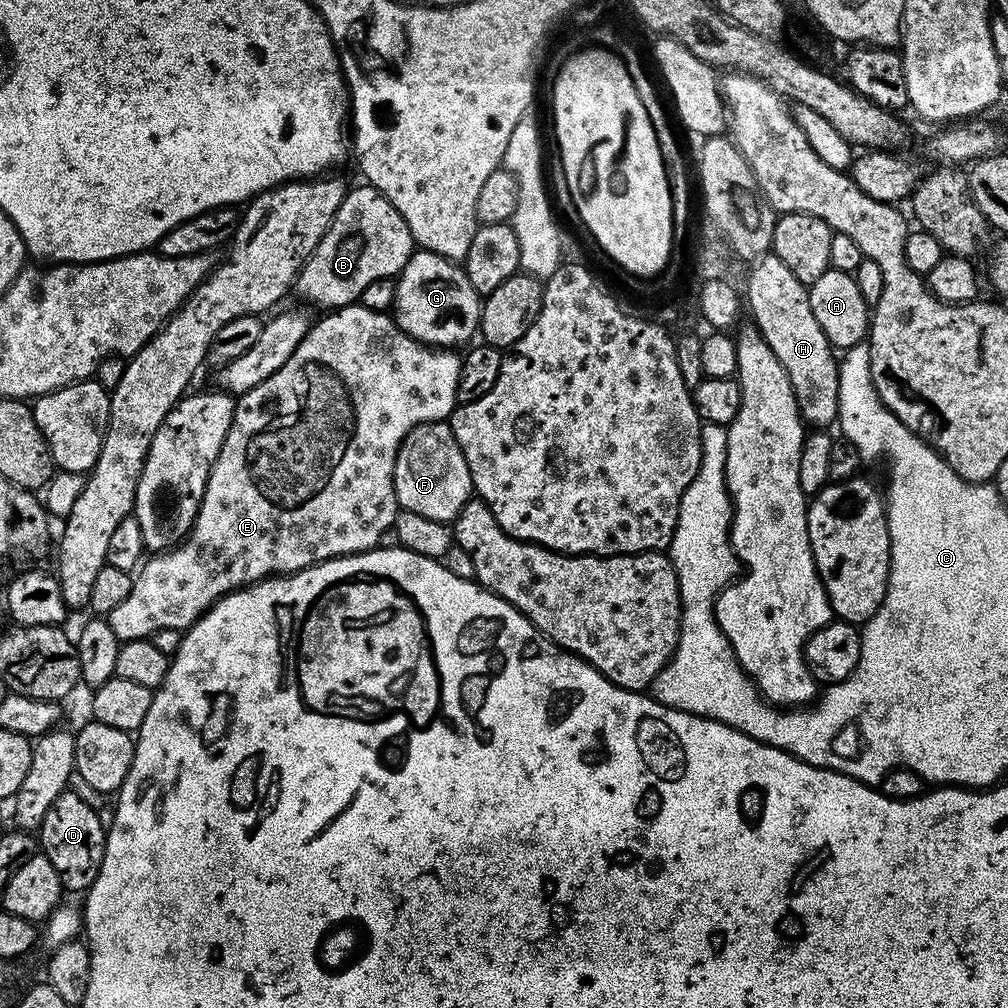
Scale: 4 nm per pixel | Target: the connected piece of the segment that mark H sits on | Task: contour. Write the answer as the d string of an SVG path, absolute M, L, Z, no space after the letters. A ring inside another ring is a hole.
M765 254L751 265L748 281L742 284L742 296L746 308L752 311L751 323L762 334L762 338L774 350L774 358L782 362L786 378L794 390L798 402L800 418L805 425L824 430L827 424L836 424L840 415L840 379L838 378L837 353L832 343L822 334L822 326L814 319L814 310L810 310L808 289L778 257Z

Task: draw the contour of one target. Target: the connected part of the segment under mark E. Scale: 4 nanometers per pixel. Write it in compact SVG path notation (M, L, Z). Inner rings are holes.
M357 302L346 308L329 311L320 321L313 323L308 329L306 338L286 358L284 365L266 382L254 386L248 392L239 393L236 409L230 430L222 442L222 450L218 450L218 458L212 464L212 473L208 475L204 497L196 515L196 521L188 535L175 548L152 554L139 565L132 581L130 594L126 594L114 610L106 613L108 625L121 642L125 640L143 640L155 637L155 632L164 632L167 628L187 630L199 616L203 616L216 601L221 600L228 592L237 588L246 588L258 580L267 580L270 576L287 576L290 572L301 572L315 564L333 560L339 556L352 556L355 552L369 552L377 547L384 535L393 531L396 523L398 505L394 494L394 462L396 454L406 434L420 424L433 424L436 420L447 421L452 411L458 407L456 391L458 390L458 374L460 373L459 355L447 348L432 347L406 334L388 312L375 312Z

